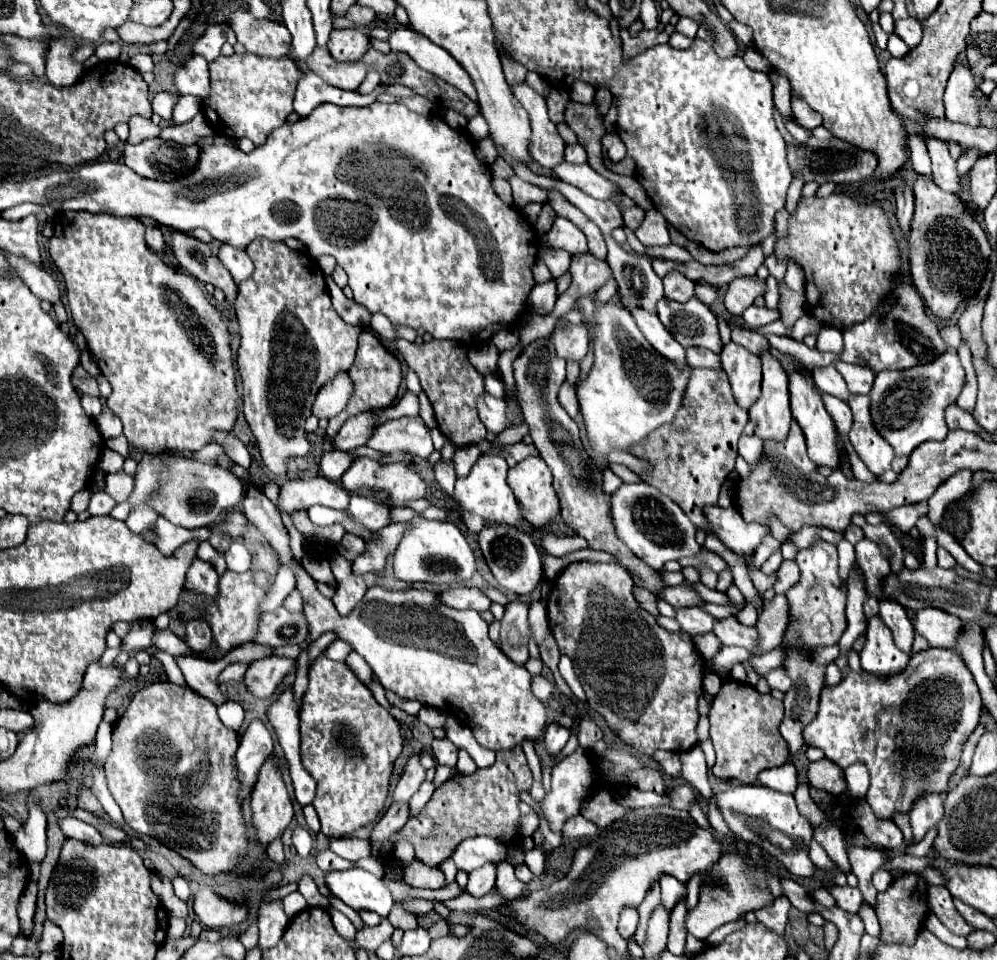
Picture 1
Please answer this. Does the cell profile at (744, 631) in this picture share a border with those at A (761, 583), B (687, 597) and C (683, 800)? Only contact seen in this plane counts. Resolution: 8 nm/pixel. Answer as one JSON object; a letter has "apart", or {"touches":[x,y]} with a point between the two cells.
{"A":"apart","B":"apart","C":"apart"}

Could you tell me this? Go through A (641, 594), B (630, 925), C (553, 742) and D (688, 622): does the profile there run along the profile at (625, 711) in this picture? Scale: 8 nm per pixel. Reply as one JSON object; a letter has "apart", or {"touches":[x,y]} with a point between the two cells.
{"A":{"touches":[639,603]},"B":"apart","C":"apart","D":{"touches":[688,633]}}

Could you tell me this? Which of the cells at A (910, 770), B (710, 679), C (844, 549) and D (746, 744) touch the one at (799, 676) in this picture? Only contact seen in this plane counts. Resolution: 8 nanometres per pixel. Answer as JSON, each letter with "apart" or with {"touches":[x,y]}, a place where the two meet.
{"A":{"touches":[813,717]},"B":"apart","C":{"touches":[838,565]},"D":{"touches":[780,732]}}

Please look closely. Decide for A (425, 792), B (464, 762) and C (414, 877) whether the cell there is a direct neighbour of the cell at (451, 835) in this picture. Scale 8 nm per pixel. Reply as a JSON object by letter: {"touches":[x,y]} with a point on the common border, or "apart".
{"A":{"touches":[424,806]},"B":{"touches":[468,775]},"C":{"touches":[425,863]}}

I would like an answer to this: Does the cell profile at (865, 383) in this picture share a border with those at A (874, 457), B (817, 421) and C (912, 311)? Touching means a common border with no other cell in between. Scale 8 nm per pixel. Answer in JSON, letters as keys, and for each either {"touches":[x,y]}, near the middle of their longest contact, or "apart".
{"A":{"touches":[860,394]},"B":"apart","C":{"touches":[857,364]}}

